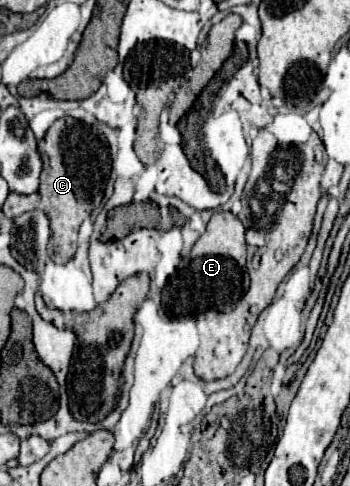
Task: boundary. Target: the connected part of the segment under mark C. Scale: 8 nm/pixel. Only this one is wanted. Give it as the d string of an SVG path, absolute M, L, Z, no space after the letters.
M59 117L45 133L41 141L37 141L39 153L47 159L47 169L41 173L41 187L39 187L39 201L37 207L49 215L51 221L51 247L49 257L55 263L67 263L77 249L77 231L83 219L101 203L105 183L111 171L111 157L109 147L97 135L97 131L71 117Z

